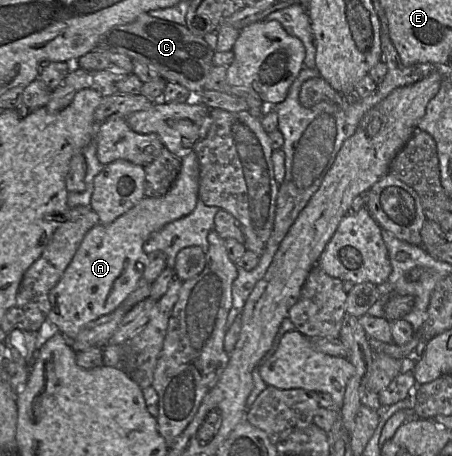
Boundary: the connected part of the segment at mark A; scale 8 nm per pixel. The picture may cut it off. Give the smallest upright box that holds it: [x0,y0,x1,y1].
[47,150,199,340]

